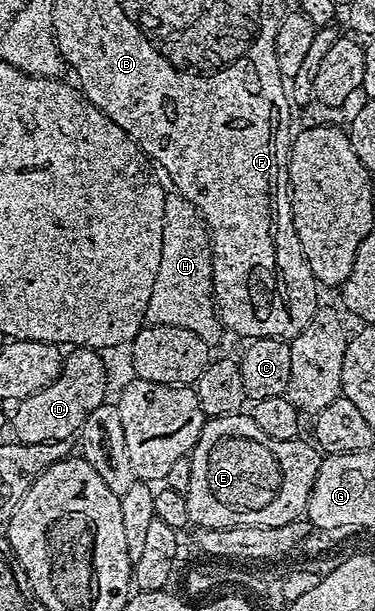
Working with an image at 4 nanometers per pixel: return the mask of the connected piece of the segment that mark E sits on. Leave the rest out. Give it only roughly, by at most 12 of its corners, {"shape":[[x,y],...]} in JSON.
{"shape":[[250,414],[210,417],[185,495],[199,528],[300,519],[321,463]]}

